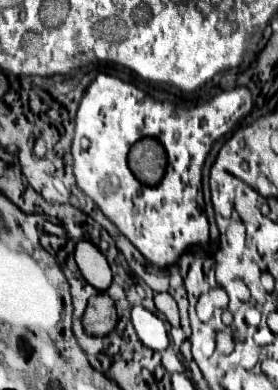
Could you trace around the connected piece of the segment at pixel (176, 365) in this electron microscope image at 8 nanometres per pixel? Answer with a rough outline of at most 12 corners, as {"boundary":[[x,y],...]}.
{"boundary":[[165,350],[163,366],[167,372],[183,374],[181,360],[173,350]]}

